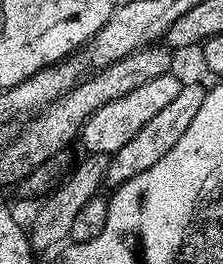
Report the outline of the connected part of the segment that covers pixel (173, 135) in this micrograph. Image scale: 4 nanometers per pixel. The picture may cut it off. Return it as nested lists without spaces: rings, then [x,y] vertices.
[[[182,85],[179,96],[175,96],[175,100],[168,102],[156,114],[155,120],[143,124],[143,128],[139,128],[139,132],[129,143],[123,144],[118,152],[110,155],[104,185],[108,189],[114,190],[127,180],[139,176],[139,172],[147,172],[147,168],[155,168],[155,164],[159,164],[159,160],[163,160],[163,156],[167,156],[167,152],[171,152],[171,148],[175,148],[175,143],[183,137],[183,132],[187,132],[191,120],[195,120],[199,108],[203,108],[206,93],[204,85],[202,87]]]

